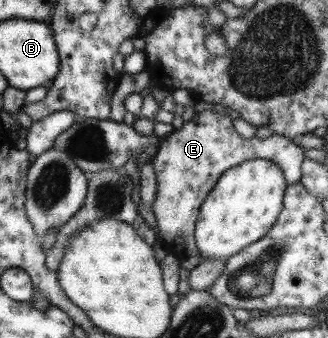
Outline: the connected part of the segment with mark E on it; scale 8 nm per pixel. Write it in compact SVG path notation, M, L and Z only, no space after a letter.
M208 110L196 114L189 122L184 122L180 130L160 138L160 142L160 147L151 160L157 181L152 209L162 236L163 249L167 255L172 255L179 261L201 256L195 238L199 212L225 173L244 162L262 158L278 164L284 176L287 176L287 182L294 185L300 183L301 166L306 158L304 148L276 134L266 140L256 140L254 137L248 142L234 132L229 116Z

